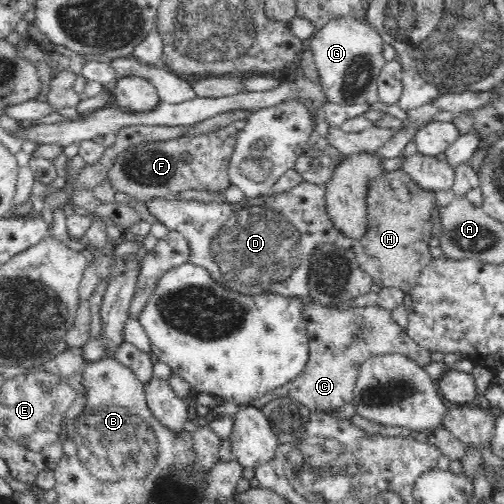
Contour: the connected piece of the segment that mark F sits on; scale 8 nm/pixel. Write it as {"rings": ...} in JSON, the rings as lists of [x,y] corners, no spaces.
{"rings":[[[233,124],[214,131],[194,135],[150,141],[129,147],[121,153],[107,173],[107,180],[117,192],[130,196],[132,203],[150,204],[158,198],[168,199],[184,190],[206,190],[224,193],[232,185],[230,162],[236,152],[239,130]]]}

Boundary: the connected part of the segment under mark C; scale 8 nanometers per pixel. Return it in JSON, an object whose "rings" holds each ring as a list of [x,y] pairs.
{"rings":[[[308,304],[306,336],[310,354],[302,372],[289,383],[251,402],[261,409],[267,402],[288,397],[304,405],[310,412],[329,412],[353,401],[353,390],[360,367],[373,356],[402,354],[423,367],[435,359],[434,354],[419,346],[394,320],[392,311],[383,307],[320,307]]]}

